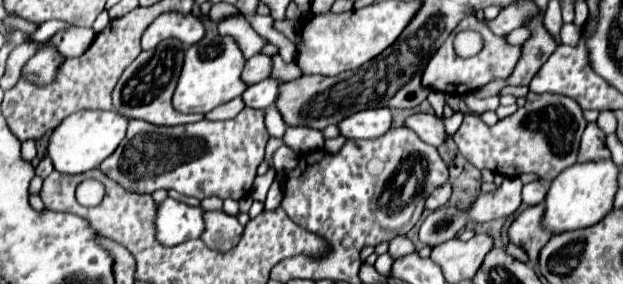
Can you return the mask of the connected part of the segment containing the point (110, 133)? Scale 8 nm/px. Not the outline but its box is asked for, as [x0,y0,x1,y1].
[47,110,127,174]

